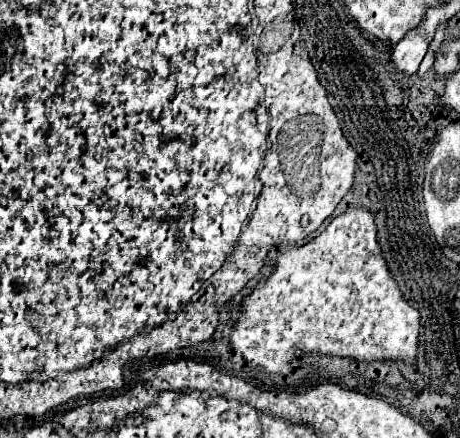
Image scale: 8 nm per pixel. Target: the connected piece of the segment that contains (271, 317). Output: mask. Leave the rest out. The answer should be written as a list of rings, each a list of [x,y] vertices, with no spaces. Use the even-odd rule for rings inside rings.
[[[349,208],[309,244],[277,252],[271,276],[261,288],[255,288],[247,296],[243,308],[239,320],[231,326],[231,344],[243,354],[249,366],[261,368],[263,372],[287,374],[293,368],[291,364],[307,352],[351,356],[359,362],[401,360],[409,366],[415,364],[419,312],[401,298],[401,292],[385,266],[377,244],[377,228],[369,210]]]

